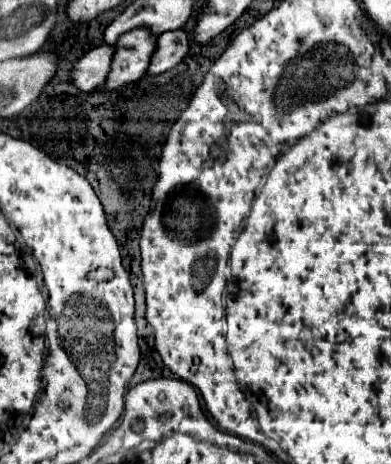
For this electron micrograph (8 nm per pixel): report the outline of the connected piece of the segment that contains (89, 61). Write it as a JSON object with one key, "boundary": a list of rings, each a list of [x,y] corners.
{"boundary":[[[98,46],[82,54],[82,58],[72,64],[70,84],[82,92],[92,92],[98,84],[106,80],[112,54],[114,46]]]}

